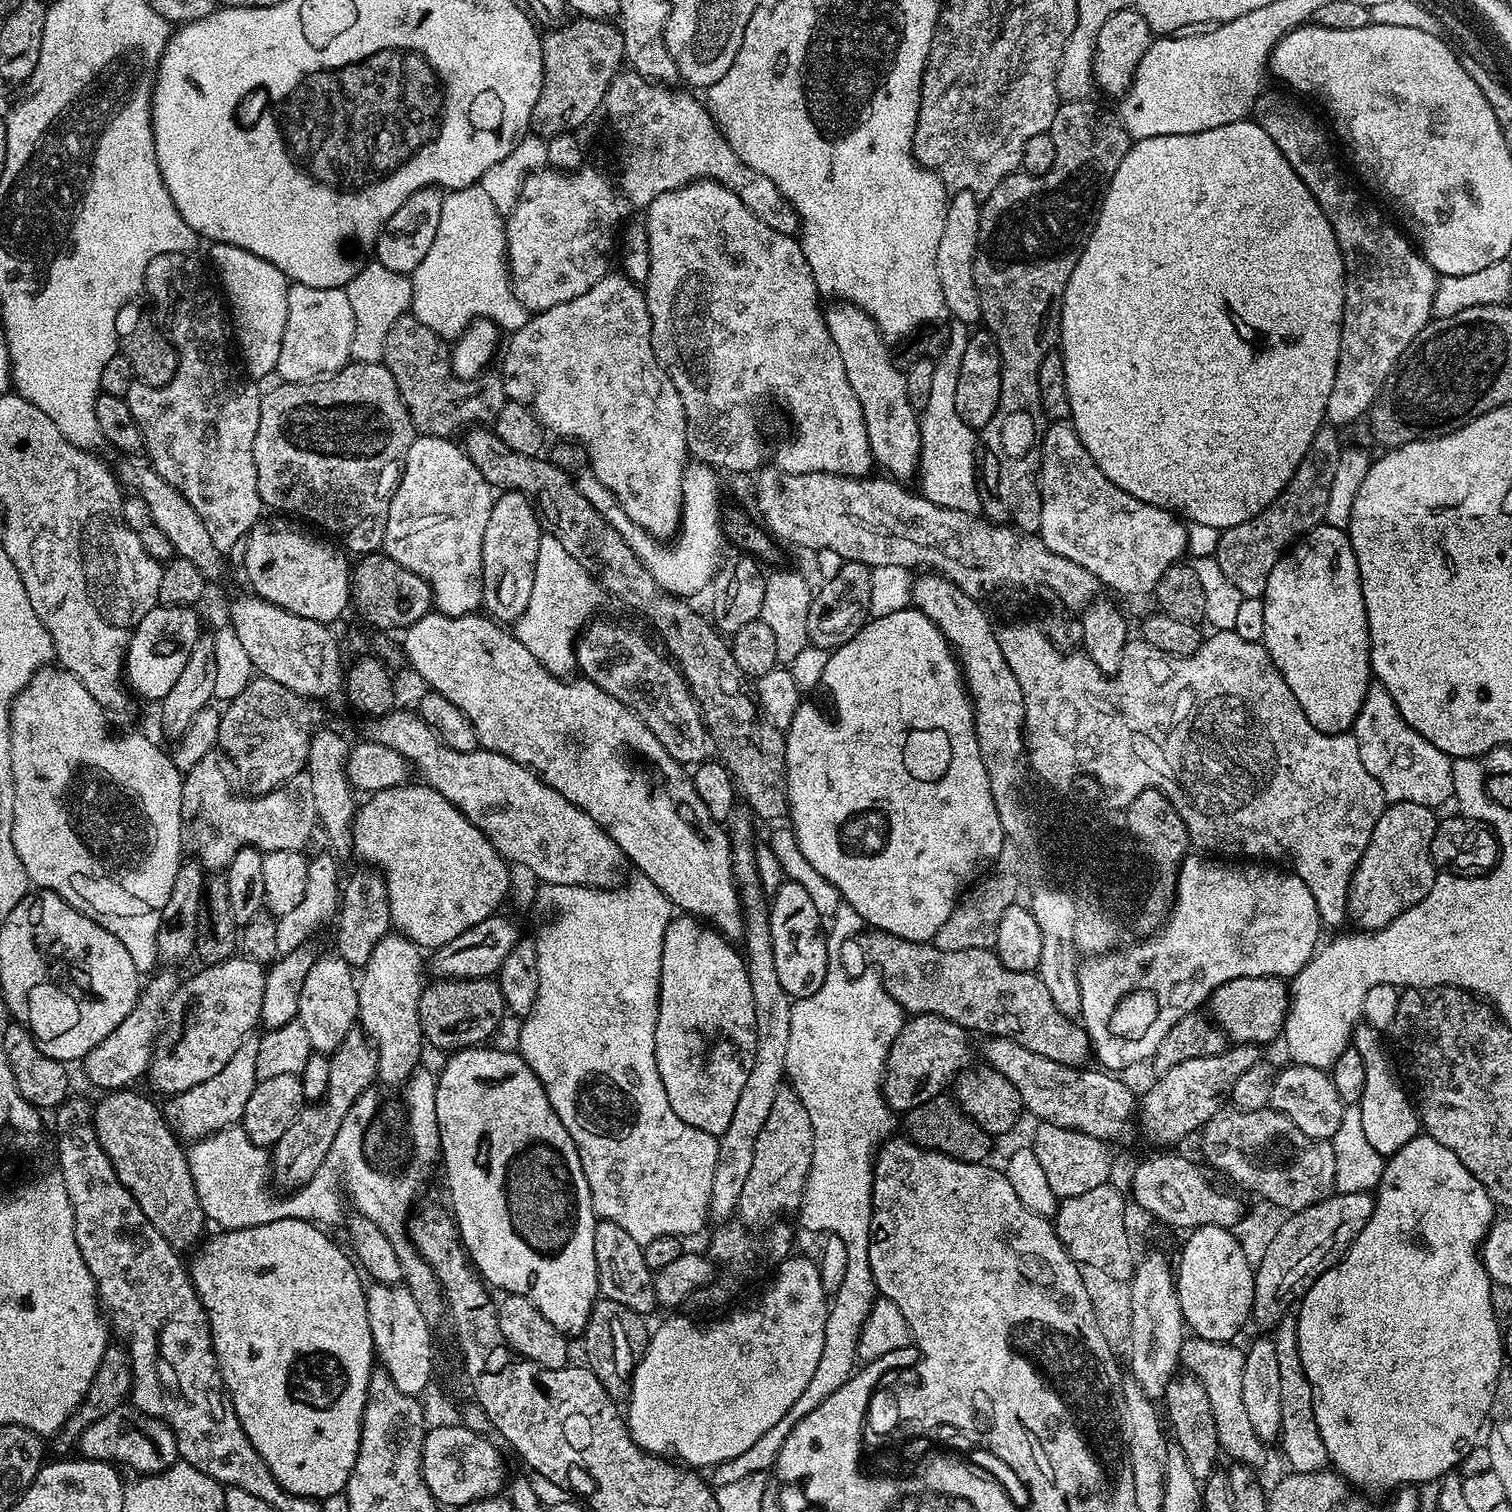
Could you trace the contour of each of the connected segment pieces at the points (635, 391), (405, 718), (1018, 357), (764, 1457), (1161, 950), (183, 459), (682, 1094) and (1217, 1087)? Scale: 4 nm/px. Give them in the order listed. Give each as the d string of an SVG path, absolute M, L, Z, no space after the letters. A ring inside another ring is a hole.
M609 274L603 276L586 294L578 294L570 302L562 302L558 306L550 306L544 312L529 315L528 320L517 332L507 337L506 347L503 349L507 359L507 379L504 381L504 395L509 400L525 404L529 410L536 413L541 424L549 433L557 432L557 437L576 441L588 452L590 470L602 482L602 486L609 488L618 498L622 510L630 514L642 530L657 538L675 537L681 531L682 509L684 507L684 469L690 460L688 439L686 438L686 414L682 406L682 398L674 386L672 379L664 373L664 367L656 360L652 349L652 319L648 309L648 300L644 296L644 289L637 281L631 280L623 274Z
M393 710L385 716L375 717L371 724L371 739L377 740L382 746L390 746L390 750L398 750L398 754L402 754L402 758L408 761L415 771L417 768L424 775L421 776L423 783L438 790L442 798L449 800L475 828L482 830L482 834L486 834L486 838L500 851L505 860L513 865L521 864L522 867L529 868L540 879L541 885L611 889L625 883L630 865L619 846L608 837L602 826L598 826L598 822L590 818L590 814L586 814L581 808L574 806L574 802L558 794L556 788L551 788L531 768L482 747L474 752L454 750L415 711Z
M1091 99L1078 100L1075 103L1064 102L1059 105L1054 114L1054 122L1050 129L1050 133L1054 140L1054 147L1057 151L1057 157L1054 159L1054 167L1046 174L1041 176L1030 176L1027 174L1013 174L1008 176L1002 182L998 182L998 186L994 191L989 194L983 201L980 210L980 229L978 230L978 246L976 247L976 257L974 258L974 282L976 283L976 289L978 290L978 298L980 299L980 319L982 321L983 327L990 333L994 339L996 339L996 345L1000 351L1000 373L1002 374L1002 386L1000 387L1000 404L994 410L994 418L990 418L990 422L986 422L984 428L979 429L978 432L978 483L980 485L980 502L982 505L982 512L987 519L991 520L994 524L1006 524L1009 528L1014 528L1018 532L1023 532L1025 534L1036 534L1040 530L1040 504L1036 500L1037 496L1040 494L1040 486L1036 485L1033 480L1033 470L1034 461L1036 460L1036 455L1032 452L1034 450L1034 441L1036 440L1036 432L1045 423L1046 417L1044 411L1040 408L1040 395L1038 394L1038 366L1042 362L1042 358L1046 358L1046 354L1053 351L1057 347L1060 338L1060 311L1062 310L1062 302L1064 301L1064 295L1066 294L1066 282L1070 282L1070 274L1074 274L1074 266L1078 266L1078 258L1082 254L1082 250L1086 246L1086 242L1090 238L1092 233L1092 228L1096 225L1096 215L1100 212L1100 202L1103 200L1104 195L1108 192L1108 183L1114 178L1114 170L1118 170L1118 166L1122 162L1122 158L1126 158L1130 147L1130 137L1128 131L1124 129L1124 125L1120 123L1119 115L1115 111L1107 112L1104 108L1099 108L1098 105L1092 104Z
M841 903L839 907L836 912L836 925L833 928L831 925L827 933L826 982L822 982L822 990L818 990L818 994L810 994L810 998L796 1000L790 1010L790 1043L786 1050L784 1075L787 1083L798 1094L802 1106L806 1106L806 1114L810 1114L810 1126L814 1126L812 1165L804 1187L804 1201L798 1209L800 1224L808 1232L817 1228L821 1234L832 1233L842 1238L847 1249L846 1278L836 1294L831 1297L826 1318L826 1342L822 1342L822 1358L818 1358L818 1367L814 1369L806 1390L802 1390L802 1398L798 1398L798 1402L794 1402L794 1406L790 1406L790 1410L786 1410L786 1414L782 1414L782 1418L778 1418L778 1422L770 1426L770 1430L766 1430L766 1434L762 1434L762 1438L758 1438L754 1446L750 1446L750 1450L745 1450L743 1454L738 1454L738 1458L730 1458L711 1469L708 1481L714 1488L736 1482L747 1475L767 1473L775 1465L782 1450L782 1442L786 1440L790 1430L794 1430L797 1422L806 1418L806 1414L810 1414L814 1406L830 1398L830 1394L834 1394L838 1386L848 1381L848 1377L858 1364L856 1347L862 1334L862 1326L870 1314L872 1303L878 1298L868 1253L872 1241L872 1166L878 1149L895 1133L892 1131L898 1128L897 1113L893 1112L886 1102L882 1085L888 1051L904 1026L906 1013L898 1001L884 989L884 979L879 971L860 972L856 976L855 966L848 964L847 958L844 957L844 939L852 935L855 937L856 928L863 929L865 922L848 904Z
M1190 854L1181 861L1179 876L1177 878L1176 900L1167 913L1167 919L1164 921L1163 928L1155 934L1141 939L1139 941L1141 944L1136 945L1134 948L1130 949L1125 956L1120 956L1117 960L1112 956L1096 956L1093 960L1087 961L1087 959L1085 959L1083 963L1079 965L1079 1019L1082 1021L1084 1031L1088 1033L1090 1052L1094 1060L1096 1056L1098 1062L1096 1064L1109 1073L1120 1074L1123 1068L1132 1068L1135 1064L1142 1063L1143 1060L1144 1063L1151 1061L1152 1057L1156 1055L1158 1045L1162 1042L1162 1038L1166 1038L1166 1034L1170 1034L1170 1030L1174 1030L1174 1026L1178 1022L1182 1022L1182 1018L1193 1015L1193 1013L1197 1011L1196 1007L1198 1007L1199 1004L1200 1007L1205 1005L1208 997L1211 996L1214 989L1218 986L1222 986L1234 978L1250 978L1251 976L1293 978L1310 963L1318 951L1318 945L1321 943L1320 931L1322 931L1318 906L1314 902L1314 894L1310 894L1306 882L1302 882L1302 878L1298 878L1295 872L1291 870L1275 872L1275 870L1272 869L1275 867L1265 866L1260 862L1224 862L1228 864L1215 864L1215 862L1212 861L1215 859L1204 859L1208 860L1199 860L1194 854Z
M187 252L162 254L156 256L146 270L146 296L148 292L157 314L168 323L167 331L174 337L178 349L178 367L171 382L161 388L134 382L126 399L130 414L134 414L134 422L144 439L144 452L153 470L170 482L170 486L174 486L186 502L190 502L190 506L204 520L206 534L210 534L216 549L226 554L262 520L258 474L252 457L262 392L252 385L255 383L251 379L241 375L238 368L236 373L235 366L228 361L230 332L224 329L226 308L214 284L212 289L211 282L204 277L204 268L196 258Z
M689 914L673 915L666 928L666 938L662 946L662 970L660 971L660 1009L654 1034L654 1050L658 1062L658 1074L662 1078L662 1086L666 1086L666 1098L670 1098L670 1106L682 1122L694 1126L698 1130L706 1130L706 1134L719 1137L730 1126L730 1118L734 1118L734 1106L738 1106L738 1094L742 1094L742 1086L746 1086L746 1078L750 1075L750 1066L754 1066L756 1057L756 1022L754 1020L754 994L750 994L750 978L745 957L738 951L737 945L713 925Z
M1236 1044L1213 1056L1178 1062L1178 1066L1159 1073L1155 1077L1157 1080L1149 1086L1148 1093L1139 1097L1138 1128L1144 1131L1145 1138L1152 1144L1176 1144L1191 1132L1199 1133L1204 1124L1220 1111L1234 1082L1262 1060L1260 1052L1255 1044Z

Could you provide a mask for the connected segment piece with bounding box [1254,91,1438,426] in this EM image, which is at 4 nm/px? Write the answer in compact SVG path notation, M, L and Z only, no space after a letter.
M1265 91L1256 99L1254 120L1262 126L1262 130L1266 130L1266 134L1270 134L1270 138L1274 138L1274 146L1282 150L1286 162L1294 166L1298 178L1302 178L1310 194L1314 194L1318 206L1322 206L1322 214L1326 214L1334 230L1334 238L1344 259L1344 320L1340 323L1340 353L1326 420L1332 426L1348 424L1371 409L1410 342L1414 342L1417 334L1433 319L1432 303L1436 297L1438 274L1419 251L1414 250L1413 241L1399 227L1396 229L1378 209L1368 208L1367 202L1344 181L1344 172L1336 165L1332 148L1328 145L1329 133L1324 133L1316 125L1315 118L1298 101L1280 92Z

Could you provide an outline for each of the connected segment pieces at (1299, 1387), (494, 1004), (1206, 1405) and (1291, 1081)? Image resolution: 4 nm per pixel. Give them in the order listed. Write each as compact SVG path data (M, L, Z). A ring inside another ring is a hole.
M1295 1315L1280 1319L1274 1329L1274 1341L1279 1363L1279 1381L1282 1382L1281 1430L1278 1445L1288 1459L1288 1468L1294 1472L1322 1472L1329 1467L1328 1451L1322 1434L1318 1434L1318 1422L1314 1422L1312 1387L1302 1370L1302 1358L1298 1354L1298 1334Z
M440 978L423 989L418 1002L423 1039L436 1048L459 1050L480 1046L506 1017L504 995L499 983L492 978L449 980Z
M1177 1374L1166 1386L1162 1397L1162 1405L1168 1411L1168 1420L1172 1423L1174 1442L1182 1450L1186 1458L1186 1466L1190 1474L1198 1482L1203 1482L1212 1477L1217 1471L1216 1459L1222 1456L1219 1446L1218 1432L1215 1429L1214 1413L1210 1408L1210 1398L1207 1397L1199 1378L1191 1374Z
M1292 1062L1288 1066L1289 1068L1284 1068L1281 1072L1279 1069L1275 1073L1268 1104L1276 1111L1286 1114L1286 1118L1290 1118L1290 1122L1294 1122L1294 1126L1298 1126L1298 1130L1302 1130L1302 1134L1306 1134L1311 1140L1331 1141L1342 1122L1346 1107L1331 1075L1323 1068L1305 1064Z

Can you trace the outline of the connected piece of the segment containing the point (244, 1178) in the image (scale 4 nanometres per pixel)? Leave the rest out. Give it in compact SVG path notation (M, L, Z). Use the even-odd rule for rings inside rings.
M229 1126L218 1130L213 1136L195 1141L187 1149L187 1154L198 1202L205 1217L211 1223L213 1220L217 1224L217 1229L262 1226L286 1218L310 1220L317 1226L329 1226L328 1224L336 1224L340 1219L345 1219L344 1204L340 1201L341 1185L338 1183L341 1179L340 1168L336 1160L330 1156L326 1162L322 1162L324 1172L314 1174L310 1182L298 1189L287 1194L277 1194L270 1187L269 1149L260 1148L254 1142L250 1142L242 1126Z

